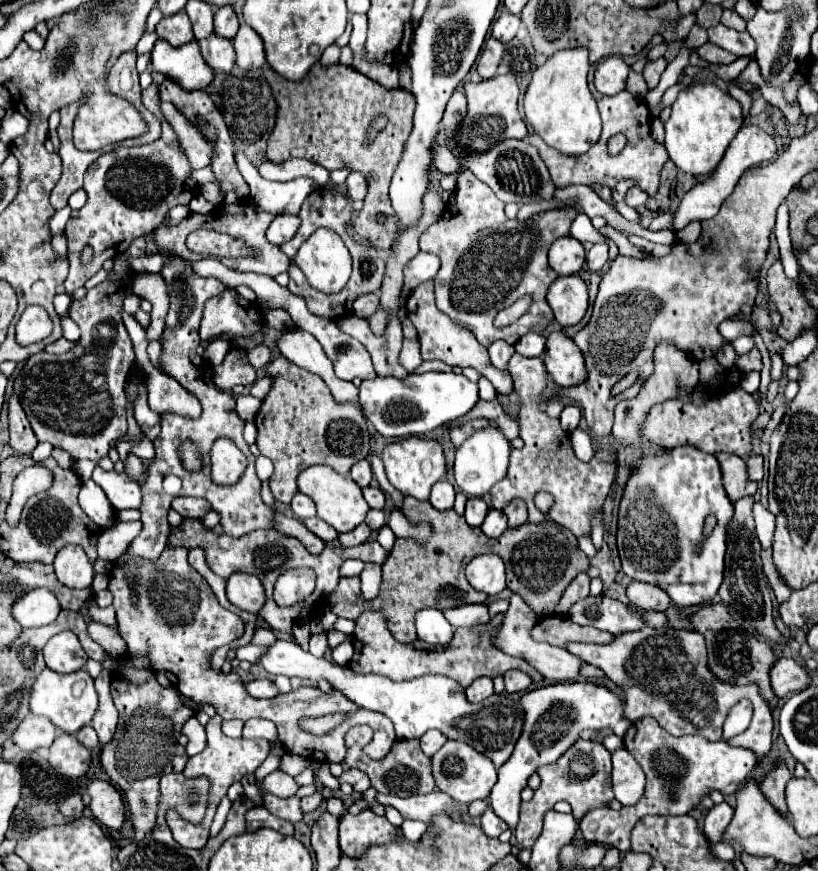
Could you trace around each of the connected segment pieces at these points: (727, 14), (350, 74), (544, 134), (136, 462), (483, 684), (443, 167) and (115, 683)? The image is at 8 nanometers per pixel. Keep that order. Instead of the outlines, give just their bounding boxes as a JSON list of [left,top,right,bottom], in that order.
[[720,9,746,31],[262,63,414,251],[524,47,602,155],[124,455,144,479],[466,677,494,703],[434,145,460,175],[100,673,200,837]]

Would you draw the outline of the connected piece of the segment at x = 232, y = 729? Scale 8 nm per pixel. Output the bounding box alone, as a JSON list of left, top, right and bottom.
[222,719,244,737]

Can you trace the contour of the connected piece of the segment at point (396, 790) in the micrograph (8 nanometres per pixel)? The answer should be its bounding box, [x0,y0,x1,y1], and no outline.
[346,739,434,797]

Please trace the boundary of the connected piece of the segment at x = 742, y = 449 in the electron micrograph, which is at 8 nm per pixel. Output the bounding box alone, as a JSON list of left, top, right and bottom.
[640,387,760,457]

